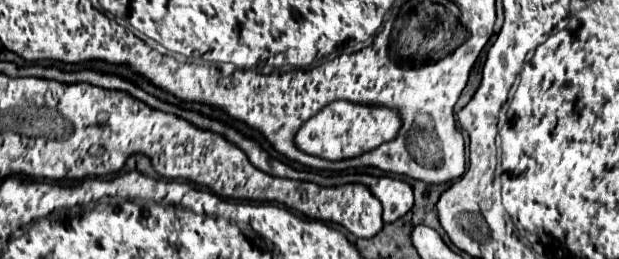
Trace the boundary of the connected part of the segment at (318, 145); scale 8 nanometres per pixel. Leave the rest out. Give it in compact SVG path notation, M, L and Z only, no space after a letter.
M336 101L334 105L328 105L328 109L322 109L322 113L314 115L302 131L298 131L296 145L310 153L318 155L330 161L340 161L346 157L358 157L384 141L392 141L400 129L400 117L394 113L394 109L374 109L366 105L354 105L346 101Z

